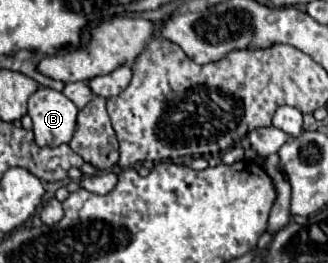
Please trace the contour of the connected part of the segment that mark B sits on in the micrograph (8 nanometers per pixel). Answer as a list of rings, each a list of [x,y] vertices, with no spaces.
[[[39,87],[29,97],[29,115],[33,119],[35,143],[39,147],[57,147],[69,143],[75,131],[79,109],[61,91]]]

